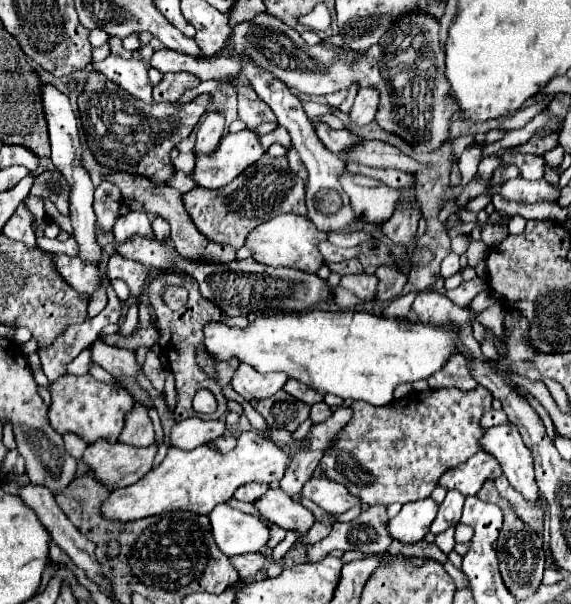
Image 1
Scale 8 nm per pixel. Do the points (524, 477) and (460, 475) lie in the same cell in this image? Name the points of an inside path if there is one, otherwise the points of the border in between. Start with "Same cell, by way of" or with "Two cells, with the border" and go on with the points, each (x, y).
Two cells, with the border (482, 450), (488, 452), (489, 454), (491, 454), (491, 456), (494, 456), (497, 459), (497, 462), (503, 469), (504, 475)

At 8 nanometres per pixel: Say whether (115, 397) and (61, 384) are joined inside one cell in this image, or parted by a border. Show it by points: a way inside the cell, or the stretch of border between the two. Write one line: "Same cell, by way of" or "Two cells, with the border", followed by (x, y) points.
Same cell, by way of (108, 405), (69, 386)

